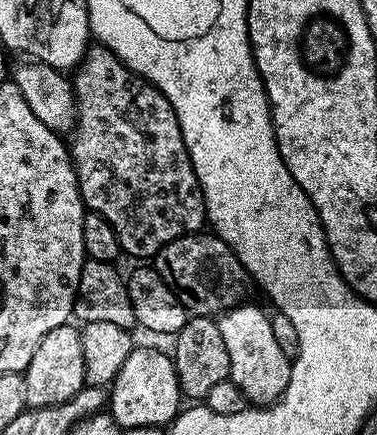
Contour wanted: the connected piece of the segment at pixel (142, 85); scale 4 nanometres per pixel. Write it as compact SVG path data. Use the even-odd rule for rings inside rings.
M101 46L91 47L86 55L82 57L82 63L78 65L73 73L72 85L74 88L74 103L76 105L76 123L72 129L72 135L69 137L71 140L68 140L68 147L70 158L74 161L74 173L78 176L78 189L82 195L82 202L87 209L100 214L110 223L112 230L116 230L119 249L125 255L127 252L130 256L153 258L158 255L158 251L164 246L168 246L168 242L172 242L181 236L201 233L207 223L206 200L202 197L202 186L196 178L190 155L184 146L180 122L176 118L168 98L164 98L162 91L155 84L151 84L149 80L138 76L119 56L112 54L107 48Z

